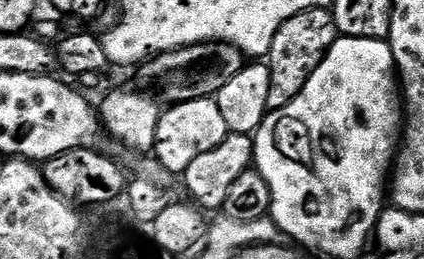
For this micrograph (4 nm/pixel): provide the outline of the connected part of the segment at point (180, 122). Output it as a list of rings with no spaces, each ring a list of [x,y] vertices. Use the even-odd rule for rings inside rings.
[[[214,97],[176,101],[164,108],[157,123],[156,143],[153,156],[163,164],[163,168],[171,175],[182,175],[193,163],[193,159],[205,155],[205,151],[213,151],[227,138],[229,130],[225,118],[221,115],[221,107]]]

